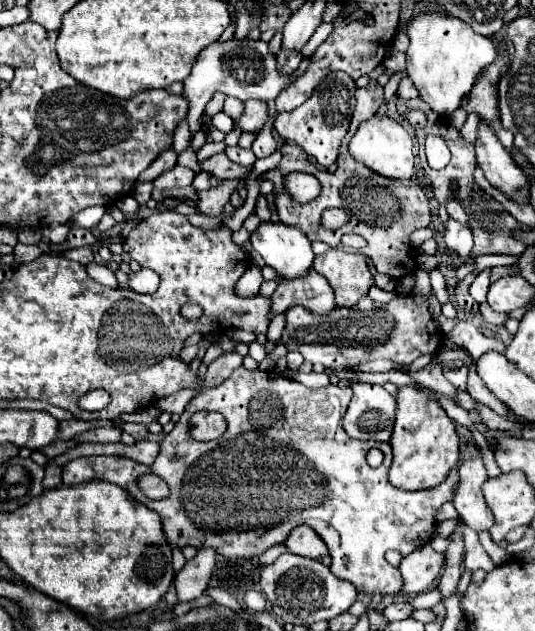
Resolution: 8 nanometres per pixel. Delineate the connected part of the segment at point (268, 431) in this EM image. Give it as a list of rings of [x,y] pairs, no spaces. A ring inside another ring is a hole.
[[[239,366],[227,380],[223,380],[223,382],[217,384],[217,386],[203,388],[203,390],[185,406],[185,412],[181,414],[179,422],[175,424],[175,428],[173,428],[173,430],[165,436],[165,440],[161,442],[159,456],[157,456],[157,460],[155,460],[151,466],[141,466],[139,462],[135,462],[135,460],[131,460],[131,458],[125,458],[125,456],[81,456],[81,458],[75,458],[75,460],[65,462],[65,466],[63,466],[63,484],[79,484],[79,482],[89,482],[89,480],[93,480],[93,478],[103,478],[103,480],[107,480],[107,482],[119,484],[119,486],[125,488],[133,498],[137,498],[137,500],[143,502],[147,508],[151,508],[151,510],[155,510],[155,512],[161,514],[163,532],[165,532],[165,536],[167,536],[167,540],[169,540],[171,546],[179,546],[179,548],[189,546],[189,544],[191,544],[191,546],[213,546],[213,548],[215,548],[221,556],[225,556],[225,558],[253,558],[253,556],[259,556],[259,554],[263,554],[267,548],[271,548],[273,544],[284,543],[289,536],[289,532],[291,532],[294,527],[298,526],[298,524],[307,524],[307,526],[311,526],[311,528],[323,538],[323,542],[327,544],[329,554],[331,554],[331,558],[333,558],[331,572],[333,572],[337,578],[343,578],[343,580],[353,582],[359,592],[365,592],[365,594],[371,594],[371,596],[373,596],[373,594],[393,594],[393,592],[397,592],[397,590],[401,588],[401,572],[399,572],[399,568],[391,566],[391,564],[385,560],[385,552],[387,552],[387,550],[395,550],[393,544],[403,544],[403,542],[393,542],[393,540],[395,540],[395,534],[399,534],[399,518],[401,518],[401,524],[403,524],[403,518],[405,518],[405,524],[407,524],[407,520],[409,520],[409,534],[411,534],[411,536],[407,538],[409,542],[405,542],[405,544],[409,544],[409,546],[401,546],[399,552],[409,554],[409,552],[413,552],[415,548],[419,548],[419,546],[423,546],[425,542],[429,542],[429,540],[431,540],[431,530],[435,528],[435,510],[437,510],[441,504],[453,500],[453,492],[451,492],[451,490],[453,490],[453,484],[459,480],[459,470],[453,468],[453,470],[449,472],[449,476],[447,476],[439,486],[429,488],[429,490],[407,492],[407,490],[399,490],[399,488],[391,486],[391,482],[389,482],[389,478],[387,478],[389,466],[391,466],[391,460],[393,460],[389,442],[355,440],[355,438],[347,436],[347,432],[345,432],[343,426],[341,426],[341,418],[345,416],[345,408],[347,408],[347,404],[351,402],[351,396],[353,396],[353,394],[351,394],[351,390],[349,390],[347,386],[329,384],[329,386],[325,386],[325,388],[311,390],[311,388],[307,388],[307,386],[303,386],[303,384],[299,384],[299,382],[287,378],[287,376],[275,374],[273,370],[263,372],[263,370],[247,370],[245,366]],[[197,410],[215,410],[215,412],[221,412],[221,414],[225,416],[227,424],[229,424],[229,426],[227,426],[227,432],[225,432],[219,440],[215,440],[215,442],[197,442],[197,440],[193,440],[191,434],[189,434],[187,422],[189,422],[189,418],[193,416],[193,412],[197,412]],[[371,448],[379,448],[379,450],[385,454],[385,462],[383,462],[379,468],[371,468],[371,466],[367,464],[367,452],[369,452]],[[143,474],[157,474],[157,476],[163,476],[163,480],[165,480],[165,482],[169,484],[169,488],[171,488],[171,496],[165,498],[165,500],[161,500],[161,502],[149,500],[149,498],[141,492],[141,488],[137,486],[137,480],[139,480]]]

